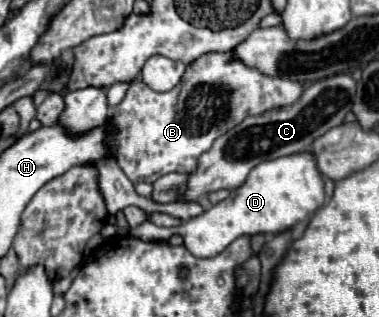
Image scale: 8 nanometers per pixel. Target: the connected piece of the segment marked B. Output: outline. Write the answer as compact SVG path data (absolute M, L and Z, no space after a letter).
M234 50L208 52L194 60L186 68L180 84L168 92L154 92L142 80L130 84L126 98L116 106L112 116L112 124L116 124L120 132L110 140L110 154L134 184L154 184L170 172L190 174L200 154L246 116L258 116L266 110L294 104L302 92L302 82L266 76L238 60Z

